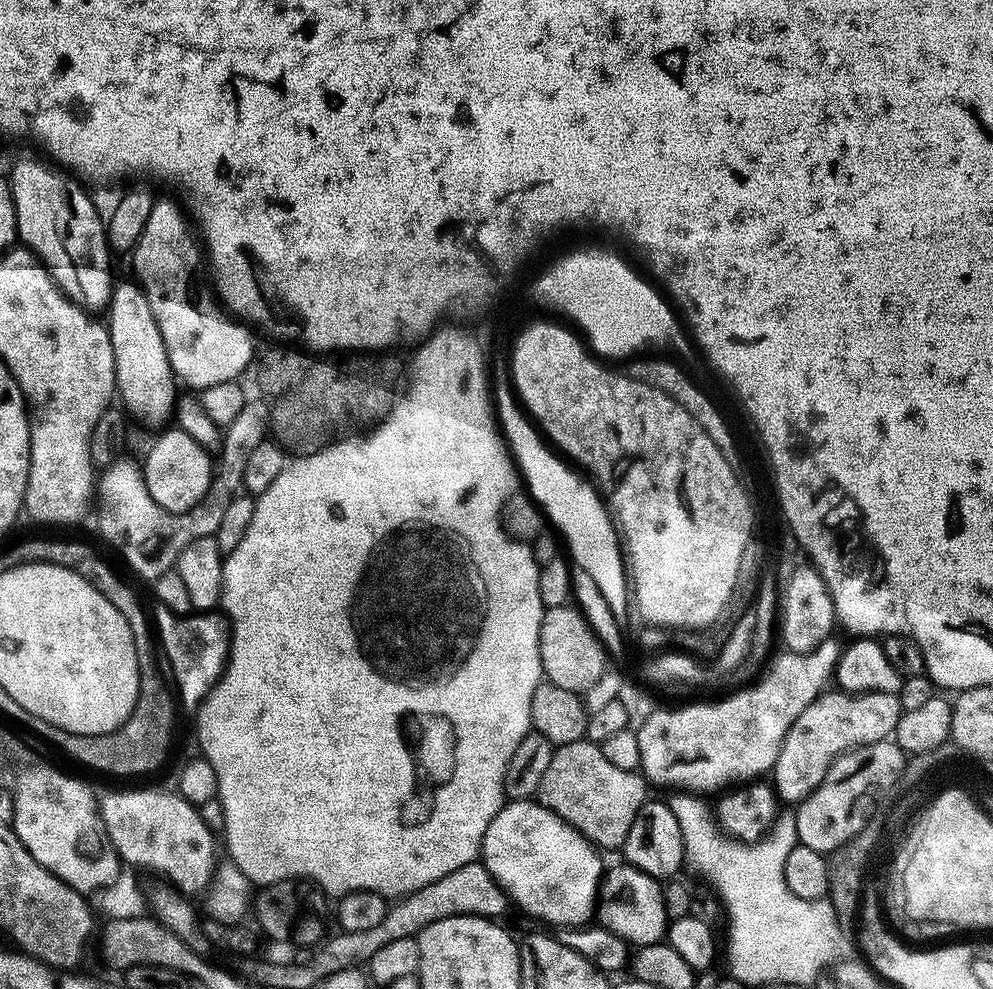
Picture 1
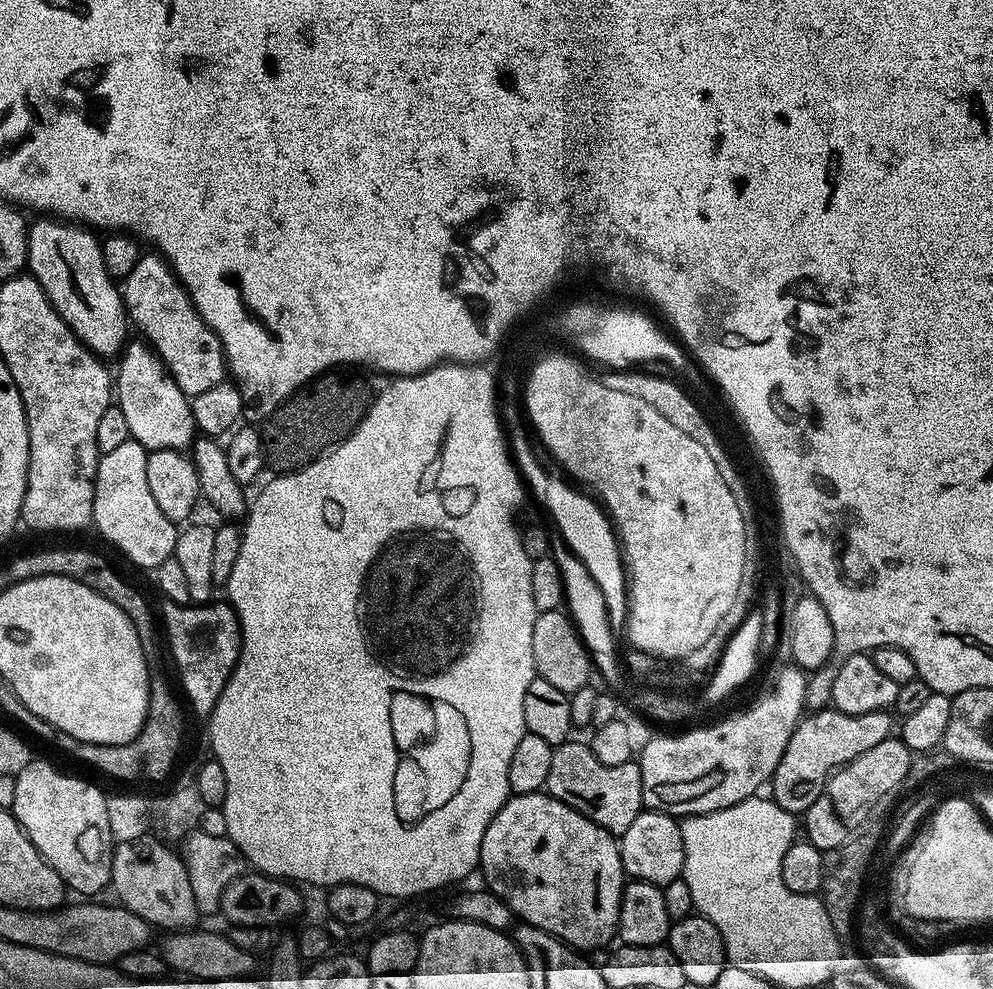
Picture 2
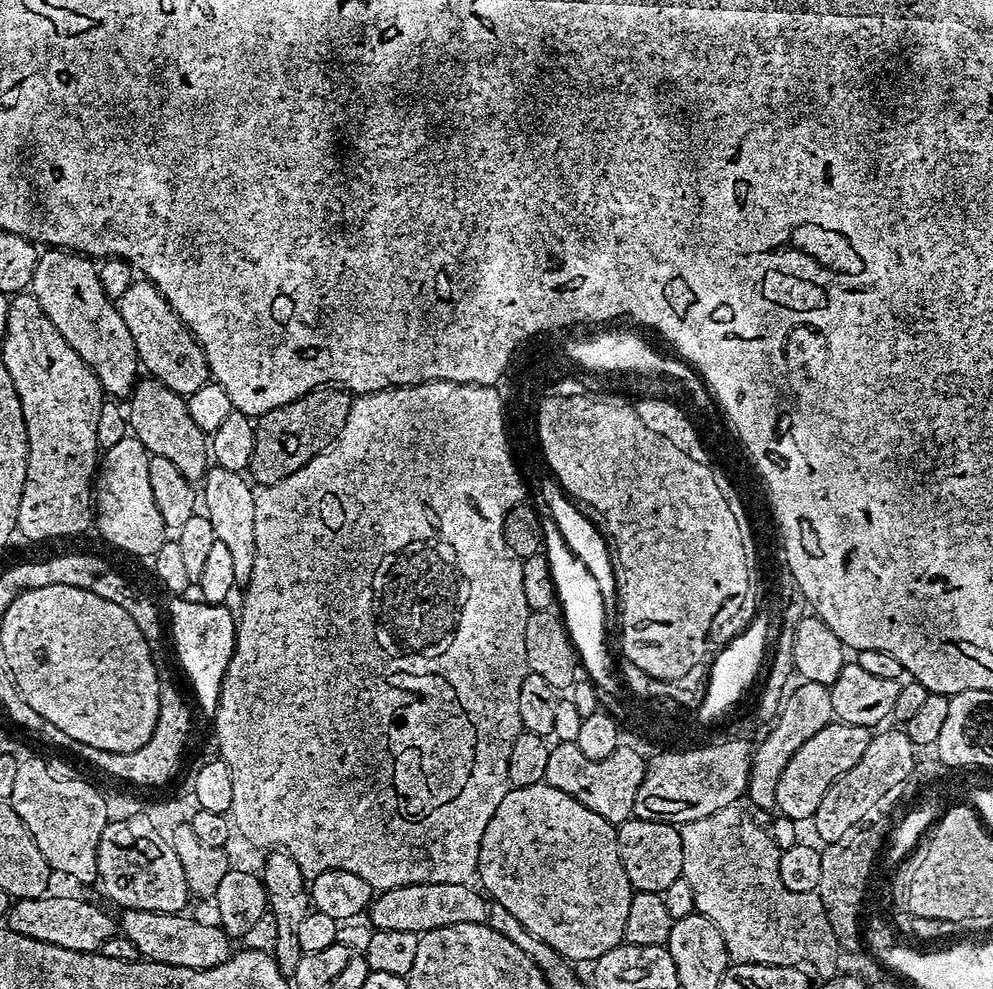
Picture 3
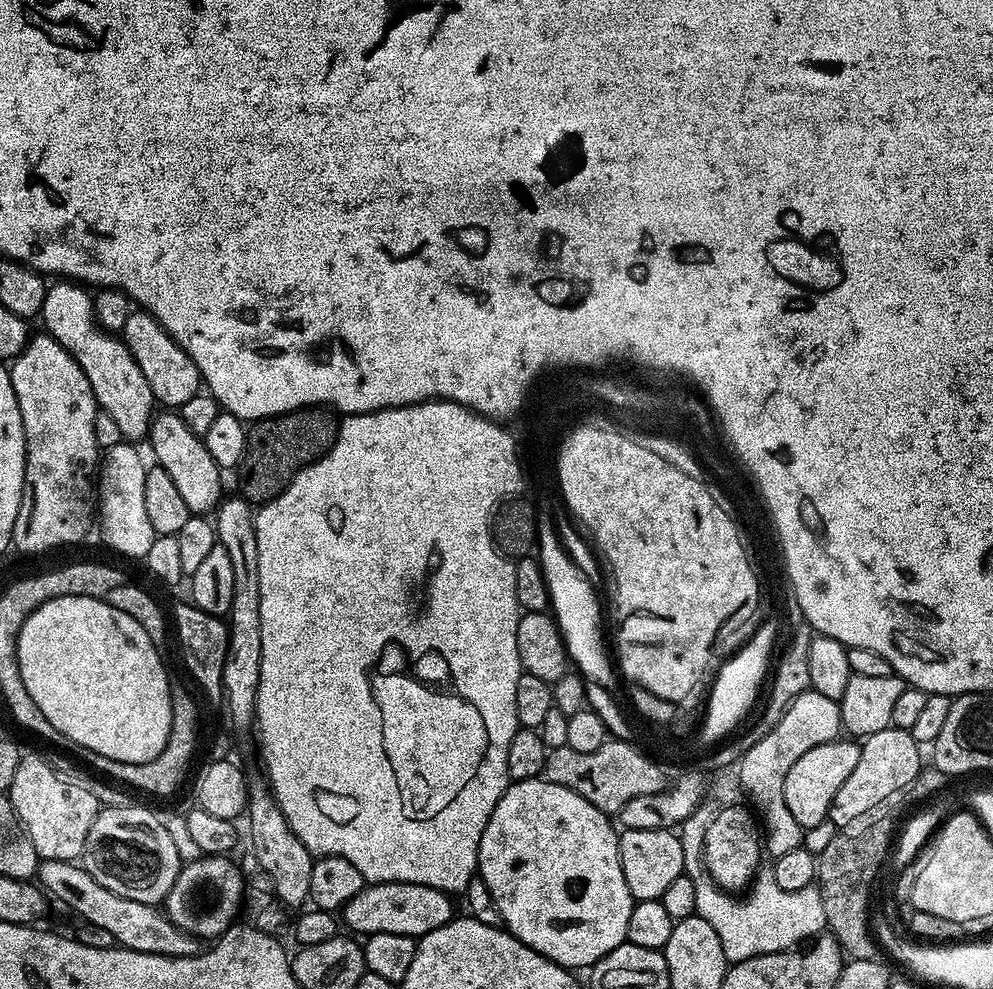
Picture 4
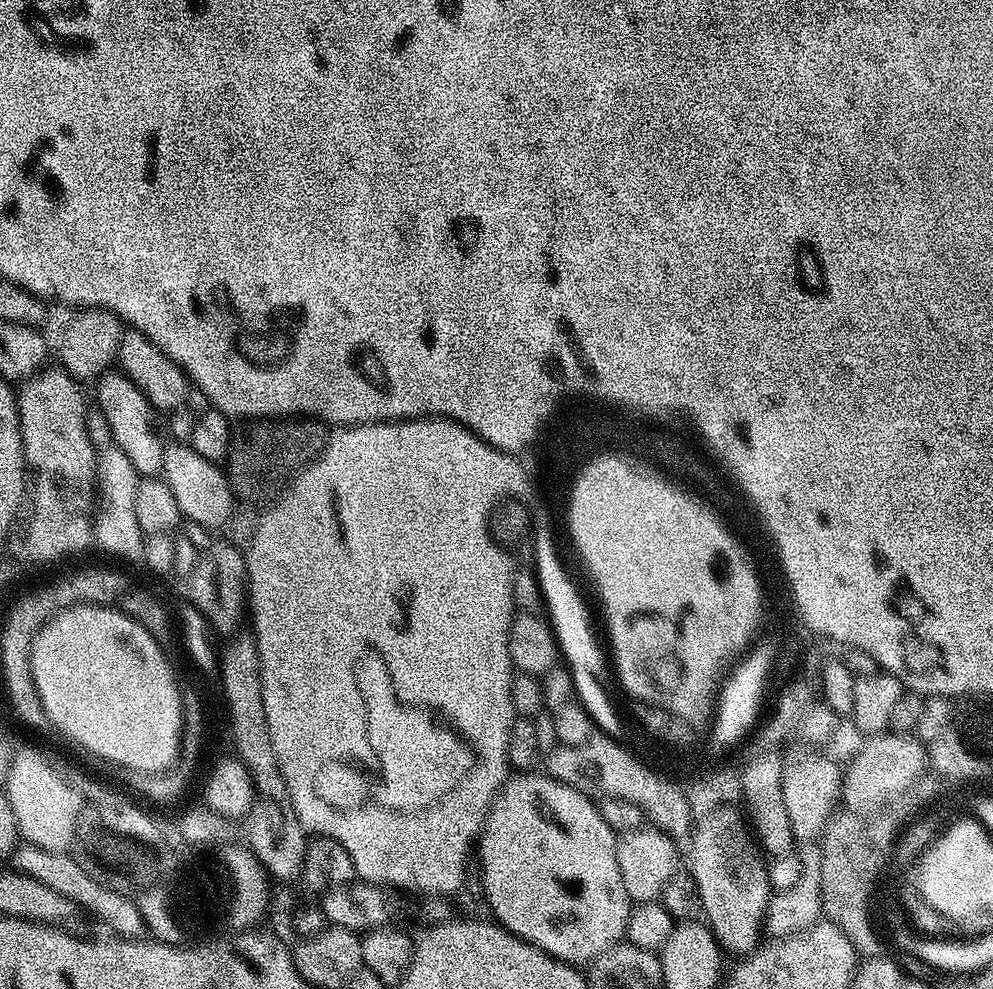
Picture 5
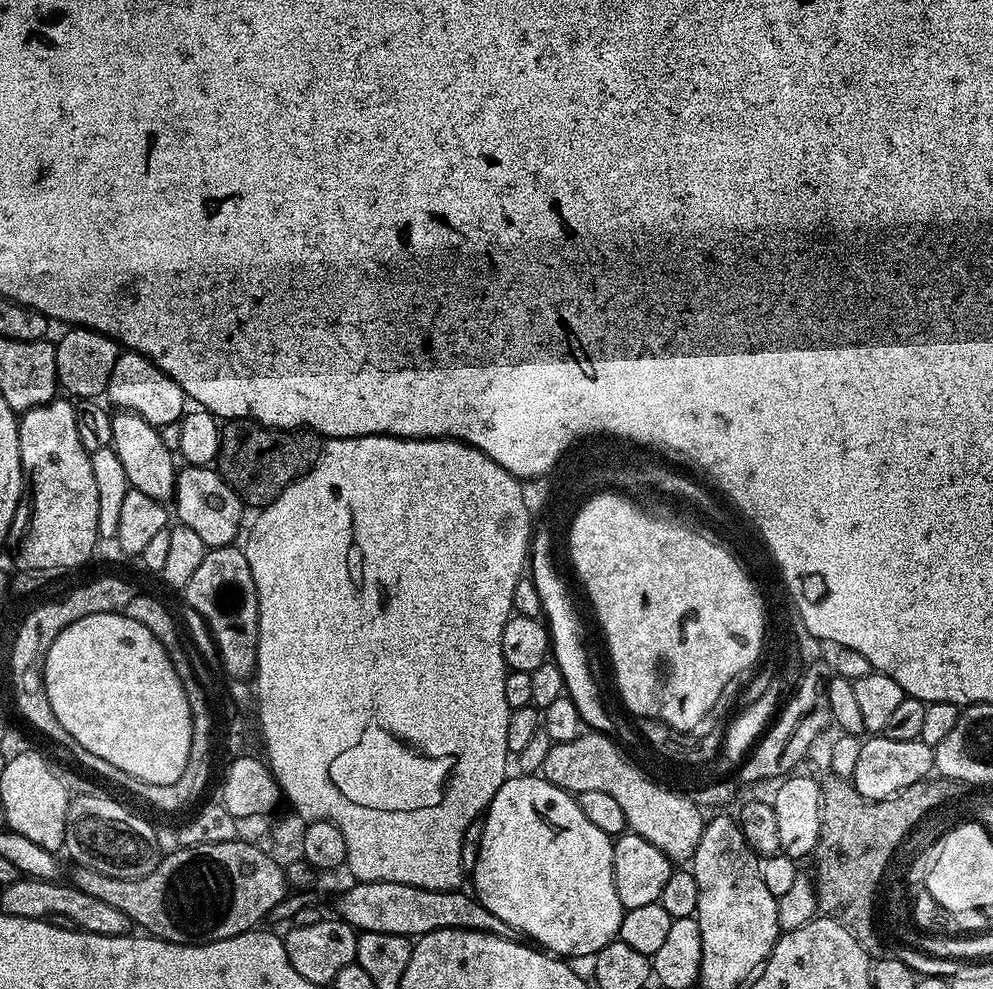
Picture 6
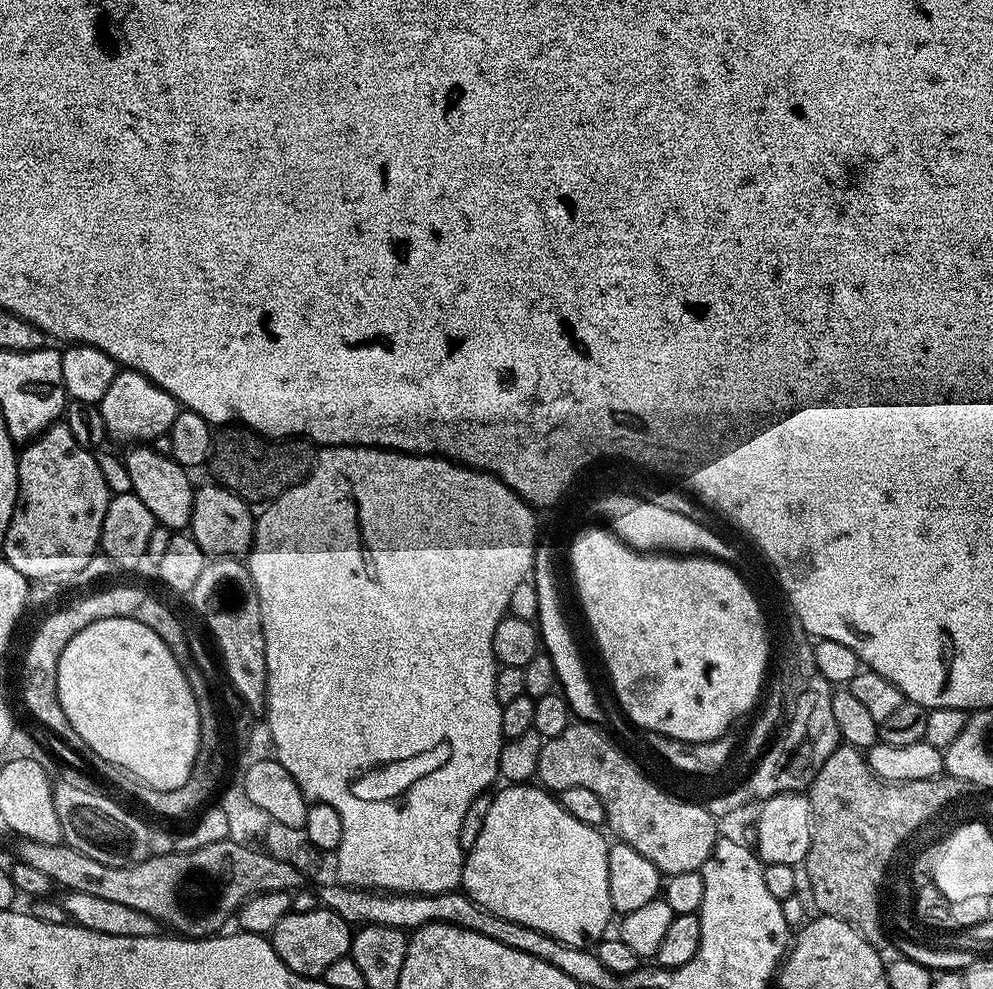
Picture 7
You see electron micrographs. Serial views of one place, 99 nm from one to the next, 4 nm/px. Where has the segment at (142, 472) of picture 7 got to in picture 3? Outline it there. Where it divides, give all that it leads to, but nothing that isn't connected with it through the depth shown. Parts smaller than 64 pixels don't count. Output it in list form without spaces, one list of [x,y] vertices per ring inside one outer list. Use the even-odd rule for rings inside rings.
[[[48,248],[37,255],[30,291],[38,298],[42,314],[74,346],[74,354],[90,366],[105,393],[112,398],[127,398],[142,372],[138,350],[134,346],[134,334],[126,330],[122,314],[106,290],[102,290],[96,270],[97,265],[87,256],[63,248]]]

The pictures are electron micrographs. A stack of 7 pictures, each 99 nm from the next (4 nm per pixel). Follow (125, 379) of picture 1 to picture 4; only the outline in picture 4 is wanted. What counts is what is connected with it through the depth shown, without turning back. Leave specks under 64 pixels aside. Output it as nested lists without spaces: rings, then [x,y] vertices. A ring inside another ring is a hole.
[[[164,410],[153,419],[152,421],[152,427],[148,429],[147,439],[149,441],[152,440],[152,452],[154,455],[156,455],[155,463],[158,465],[159,468],[162,470],[166,470],[166,474],[170,474],[170,479],[174,481],[174,486],[177,490],[179,490],[182,499],[186,501],[186,506],[188,507],[189,513],[192,514],[208,514],[213,511],[221,503],[222,495],[220,496],[220,491],[223,490],[224,484],[222,481],[220,481],[220,476],[222,476],[222,469],[218,467],[218,465],[214,462],[214,458],[210,458],[210,450],[206,450],[206,446],[204,445],[203,439],[199,436],[195,436],[195,434],[192,433],[190,430],[190,426],[186,426],[186,422],[182,422],[182,418],[172,410]]]

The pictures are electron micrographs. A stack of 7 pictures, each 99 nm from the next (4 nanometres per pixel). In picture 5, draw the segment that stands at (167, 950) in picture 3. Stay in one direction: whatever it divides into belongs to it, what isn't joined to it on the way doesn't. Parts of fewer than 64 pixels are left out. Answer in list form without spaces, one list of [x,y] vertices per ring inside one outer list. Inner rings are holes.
[[[21,843],[10,857],[11,867],[17,872],[26,874],[42,882],[42,886],[50,886],[57,894],[62,894],[74,902],[77,909],[89,912],[89,917],[97,916],[104,924],[113,928],[115,935],[120,938],[136,938],[145,931],[144,919],[140,913],[140,905],[131,895],[123,892],[115,892],[113,888],[102,886],[76,860],[75,856],[68,852],[51,852],[42,850],[33,844]]]

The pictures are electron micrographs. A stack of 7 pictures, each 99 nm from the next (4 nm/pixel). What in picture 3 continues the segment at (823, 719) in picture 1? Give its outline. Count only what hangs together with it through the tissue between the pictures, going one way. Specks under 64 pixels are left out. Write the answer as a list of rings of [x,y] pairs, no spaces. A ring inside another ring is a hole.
[[[831,722],[824,729],[819,730],[818,734],[807,739],[802,746],[798,747],[798,750],[794,751],[794,756],[782,770],[782,776],[777,782],[775,811],[781,817],[795,822],[811,821],[812,815],[818,810],[818,805],[826,795],[826,790],[830,790],[830,786],[834,786],[834,782],[838,778],[842,778],[842,774],[846,774],[846,770],[850,770],[850,766],[854,766],[854,762],[858,762],[858,758],[862,758],[866,746],[870,746],[873,735],[873,729],[866,726],[850,726],[849,724]]]

